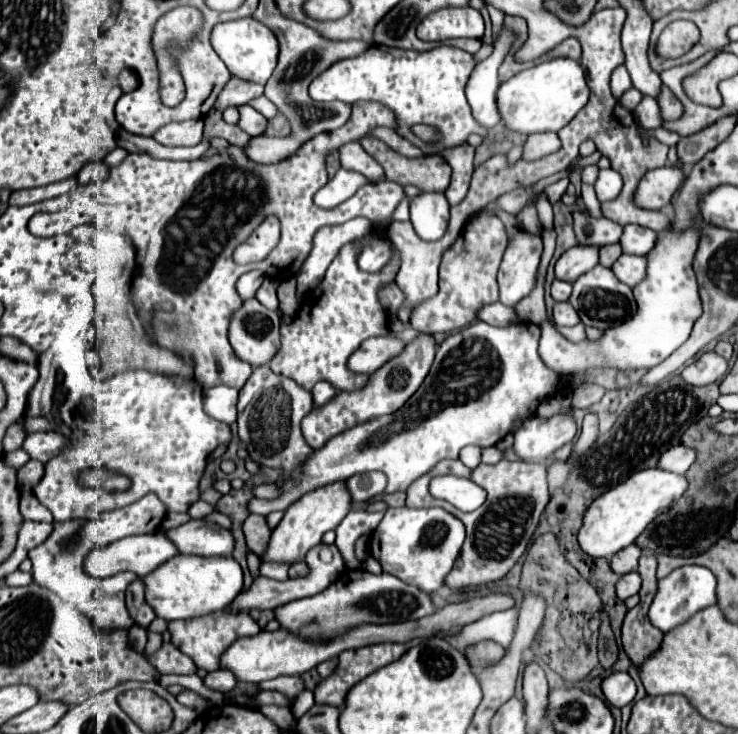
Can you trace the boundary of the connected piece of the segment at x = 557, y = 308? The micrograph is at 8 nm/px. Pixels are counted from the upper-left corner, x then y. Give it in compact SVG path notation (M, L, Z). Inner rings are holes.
M556 303L554 305L554 323L558 327L574 327L576 323L580 323L578 313L574 311L574 307L570 307L570 303Z

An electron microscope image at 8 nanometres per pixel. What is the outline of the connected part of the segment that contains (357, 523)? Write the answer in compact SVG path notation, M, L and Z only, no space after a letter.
M350 511L344 521L336 527L334 544L341 552L345 564L350 569L358 569L361 562L356 559L354 545L360 535L368 535L380 523L384 513L368 513L368 511Z

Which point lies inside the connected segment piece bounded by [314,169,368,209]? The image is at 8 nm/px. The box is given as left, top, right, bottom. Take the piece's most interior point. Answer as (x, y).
(345, 184)

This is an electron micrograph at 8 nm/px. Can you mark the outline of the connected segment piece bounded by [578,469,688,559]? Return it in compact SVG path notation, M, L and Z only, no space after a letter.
M646 469L638 471L632 477L628 477L618 487L602 493L584 515L582 531L578 533L578 543L582 551L586 551L592 557L604 557L610 559L620 549L632 545L638 535L662 513L674 507L678 499L686 493L688 479L686 475L674 475L670 471L662 469Z

